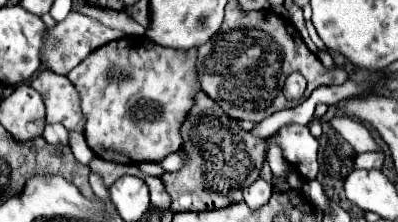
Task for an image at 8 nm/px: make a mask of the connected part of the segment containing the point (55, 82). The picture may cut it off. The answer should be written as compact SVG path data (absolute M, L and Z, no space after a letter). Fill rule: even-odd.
M45 69L37 77L33 77L31 85L45 101L47 123L61 123L67 129L83 131L85 117L79 109L79 93L67 77L55 75Z

